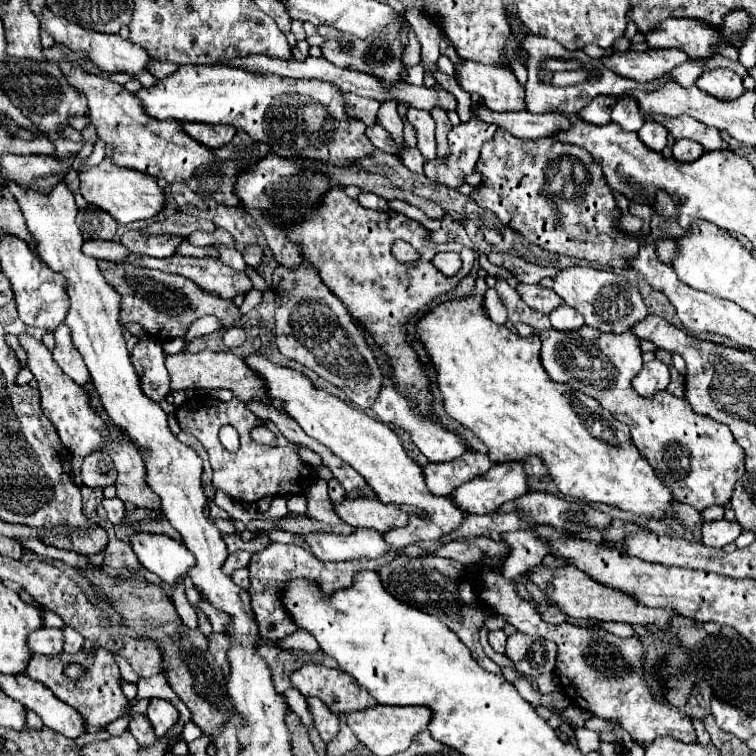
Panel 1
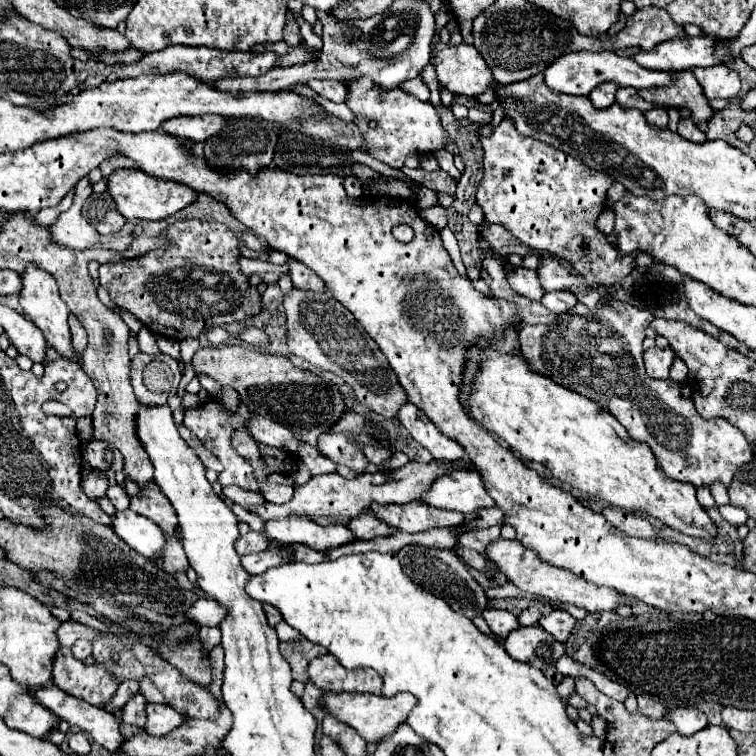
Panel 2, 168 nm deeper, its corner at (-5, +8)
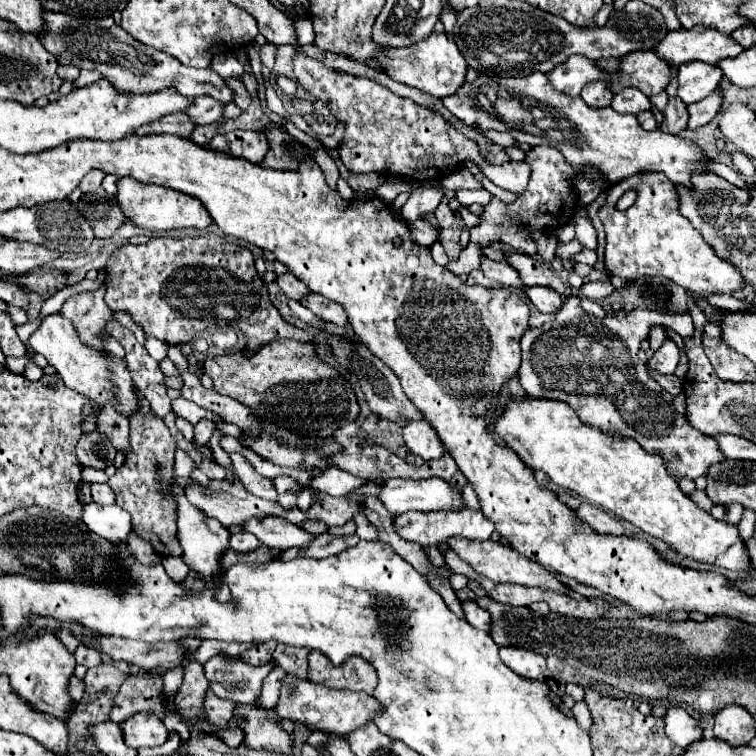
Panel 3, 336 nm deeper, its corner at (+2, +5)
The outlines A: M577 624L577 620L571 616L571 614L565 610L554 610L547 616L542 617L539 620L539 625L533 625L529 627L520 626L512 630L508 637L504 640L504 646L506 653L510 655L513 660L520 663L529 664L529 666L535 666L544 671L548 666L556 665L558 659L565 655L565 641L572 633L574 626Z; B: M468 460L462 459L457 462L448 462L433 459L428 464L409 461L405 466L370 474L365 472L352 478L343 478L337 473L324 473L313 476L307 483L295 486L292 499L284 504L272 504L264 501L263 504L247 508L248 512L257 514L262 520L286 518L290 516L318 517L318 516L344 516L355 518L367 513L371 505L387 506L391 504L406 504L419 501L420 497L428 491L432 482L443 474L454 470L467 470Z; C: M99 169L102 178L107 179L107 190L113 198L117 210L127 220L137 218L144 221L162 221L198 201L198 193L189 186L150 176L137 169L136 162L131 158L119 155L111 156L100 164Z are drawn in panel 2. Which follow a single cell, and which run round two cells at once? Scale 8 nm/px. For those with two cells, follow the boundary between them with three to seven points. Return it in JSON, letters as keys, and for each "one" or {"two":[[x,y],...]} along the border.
{"A":{"two":[[539,625],[551,635],[563,644]]},"B":"one","C":{"two":[[136,168],[123,167],[116,169],[107,179]]}}

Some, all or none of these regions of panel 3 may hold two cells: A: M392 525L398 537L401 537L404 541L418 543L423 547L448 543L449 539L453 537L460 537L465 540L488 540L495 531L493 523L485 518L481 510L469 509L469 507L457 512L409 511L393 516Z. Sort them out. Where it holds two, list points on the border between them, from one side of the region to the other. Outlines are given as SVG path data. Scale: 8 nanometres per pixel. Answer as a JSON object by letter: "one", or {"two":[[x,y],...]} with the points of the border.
{"A":"one"}

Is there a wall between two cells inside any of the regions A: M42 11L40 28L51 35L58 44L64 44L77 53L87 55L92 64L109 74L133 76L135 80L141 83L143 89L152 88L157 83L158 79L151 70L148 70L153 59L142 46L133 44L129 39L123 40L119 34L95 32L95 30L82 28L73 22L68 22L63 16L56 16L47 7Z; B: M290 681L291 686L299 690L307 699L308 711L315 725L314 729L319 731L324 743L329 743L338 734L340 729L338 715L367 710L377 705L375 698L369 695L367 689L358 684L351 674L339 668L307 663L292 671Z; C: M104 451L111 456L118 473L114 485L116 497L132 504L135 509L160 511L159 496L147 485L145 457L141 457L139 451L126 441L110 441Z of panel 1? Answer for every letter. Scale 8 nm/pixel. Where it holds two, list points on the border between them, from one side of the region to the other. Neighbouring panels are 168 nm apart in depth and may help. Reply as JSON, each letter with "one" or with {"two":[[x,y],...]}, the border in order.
{"A":"one","B":{"two":[[307,699],[310,696],[316,696],[329,709],[338,714]]},"C":"one"}

